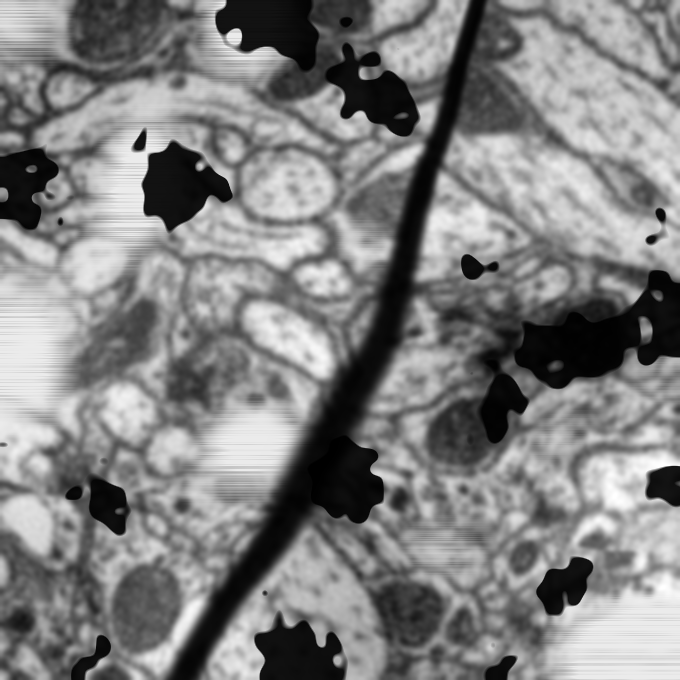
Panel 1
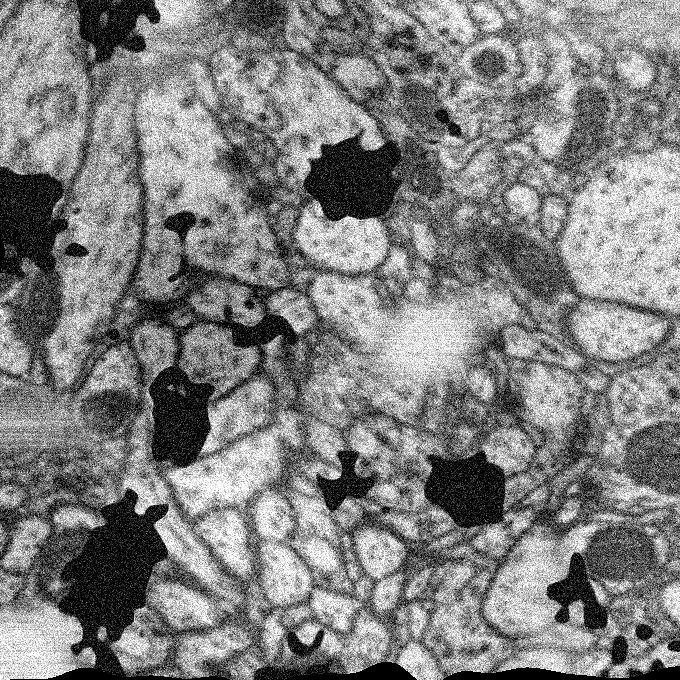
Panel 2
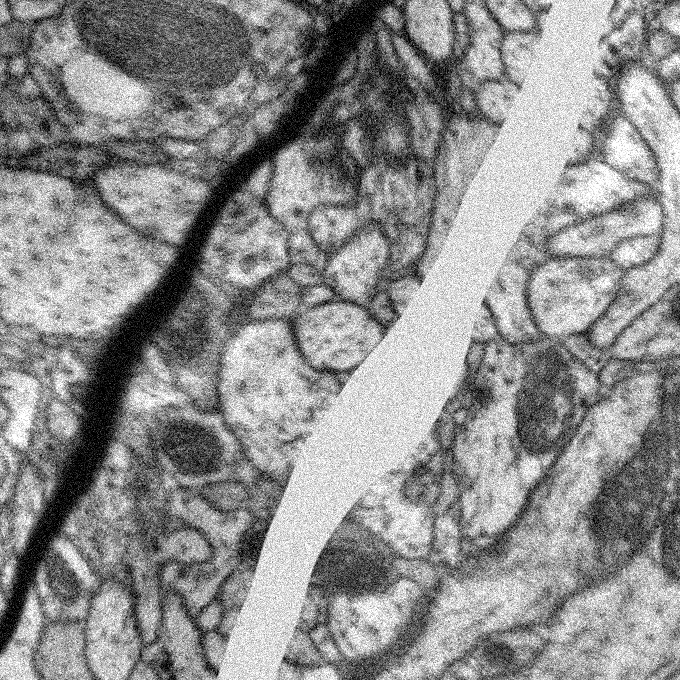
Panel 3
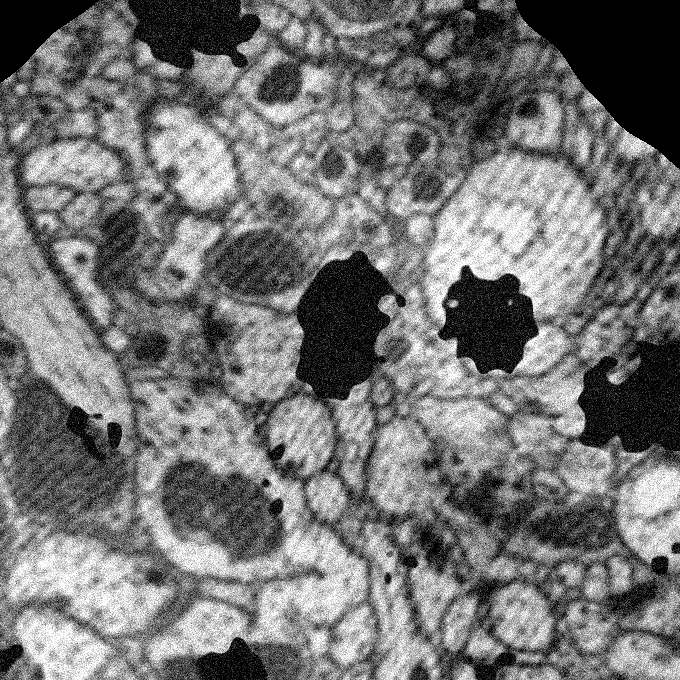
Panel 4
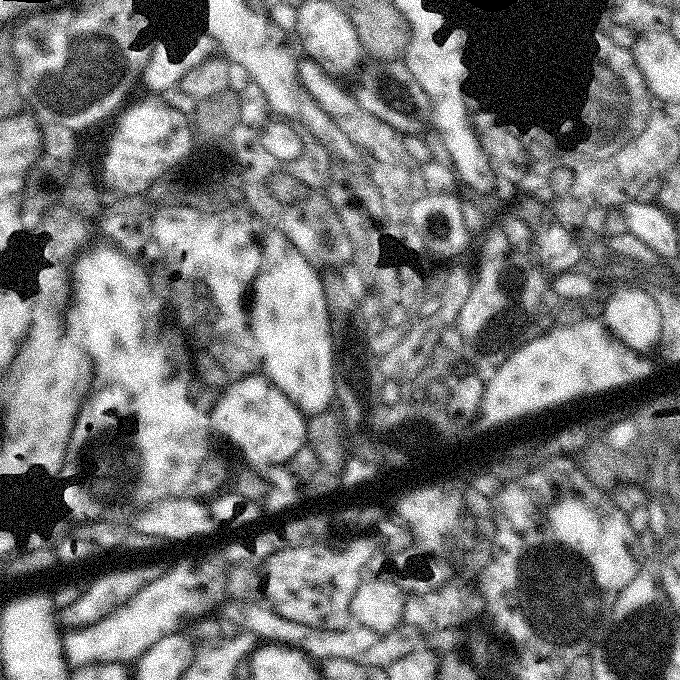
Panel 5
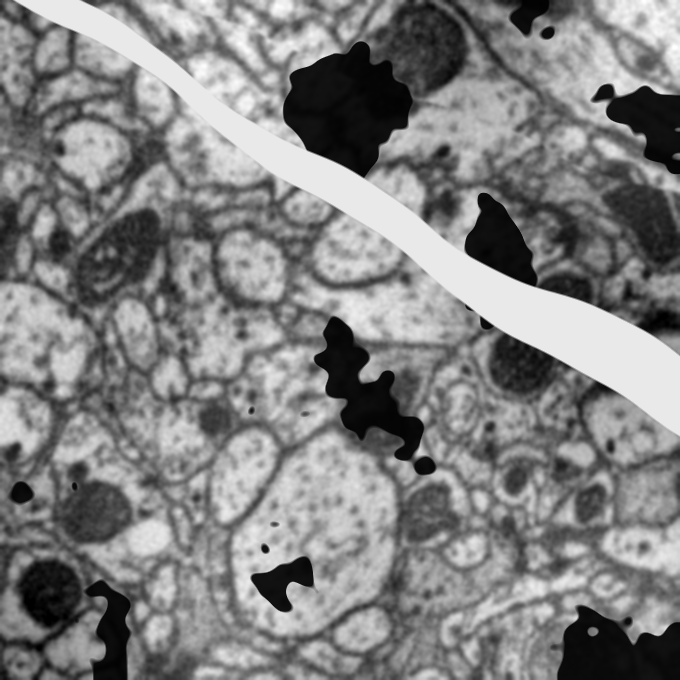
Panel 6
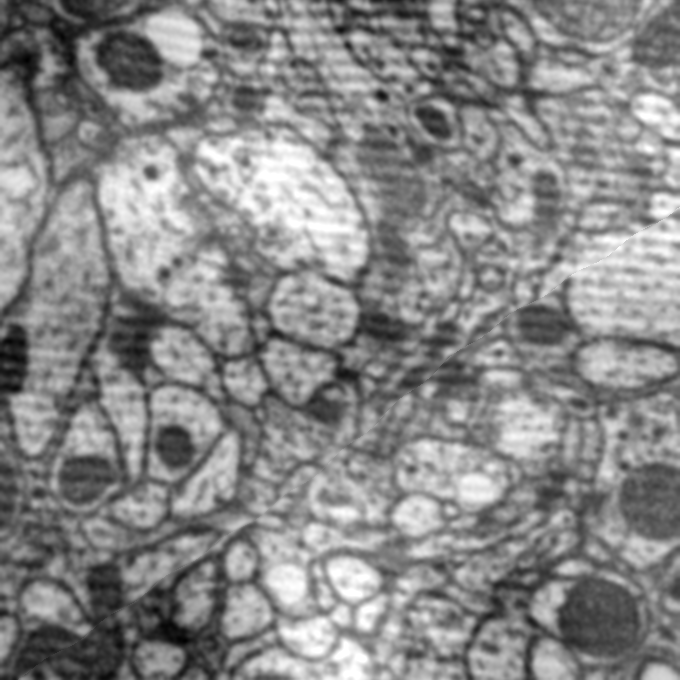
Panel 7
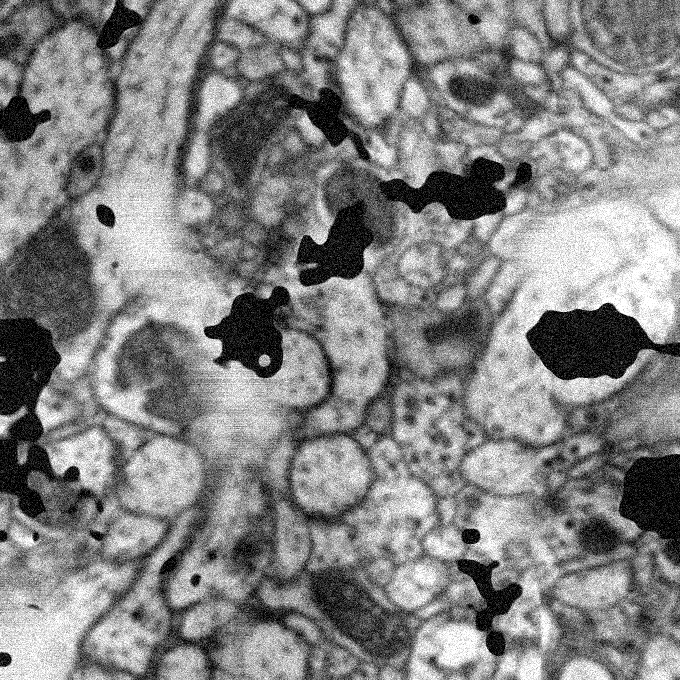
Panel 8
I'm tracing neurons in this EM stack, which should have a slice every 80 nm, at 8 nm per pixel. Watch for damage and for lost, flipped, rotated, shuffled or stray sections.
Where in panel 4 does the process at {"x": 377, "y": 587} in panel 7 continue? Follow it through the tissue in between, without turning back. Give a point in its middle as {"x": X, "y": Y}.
{"x": 521, "y": 616}

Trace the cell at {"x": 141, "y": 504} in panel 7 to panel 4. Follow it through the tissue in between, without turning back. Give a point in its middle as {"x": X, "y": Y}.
{"x": 353, "y": 639}

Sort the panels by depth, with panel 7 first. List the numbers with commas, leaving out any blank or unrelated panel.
7, 2, 5, 3, 1, 6, 8, 4

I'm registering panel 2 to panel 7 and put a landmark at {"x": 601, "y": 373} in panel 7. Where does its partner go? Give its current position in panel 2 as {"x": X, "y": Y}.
{"x": 606, "y": 339}

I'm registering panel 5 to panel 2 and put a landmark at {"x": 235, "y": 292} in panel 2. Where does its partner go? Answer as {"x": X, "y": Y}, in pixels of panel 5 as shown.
{"x": 171, "y": 498}

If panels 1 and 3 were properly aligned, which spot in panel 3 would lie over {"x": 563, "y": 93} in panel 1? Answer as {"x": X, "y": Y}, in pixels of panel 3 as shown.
{"x": 620, "y": 634}

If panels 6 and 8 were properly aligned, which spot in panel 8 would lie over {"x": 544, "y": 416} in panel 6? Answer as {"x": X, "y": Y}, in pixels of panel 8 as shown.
{"x": 399, "y": 159}

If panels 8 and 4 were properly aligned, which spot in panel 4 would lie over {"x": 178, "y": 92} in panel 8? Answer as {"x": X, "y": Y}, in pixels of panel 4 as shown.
{"x": 28, "y": 267}

